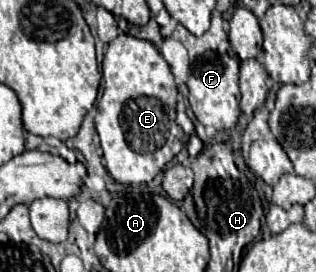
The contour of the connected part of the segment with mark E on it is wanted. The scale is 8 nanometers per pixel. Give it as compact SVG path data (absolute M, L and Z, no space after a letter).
M118 36L102 60L104 94L96 104L96 132L110 176L120 184L150 182L182 148L184 132L176 124L176 82L158 48L148 40Z

